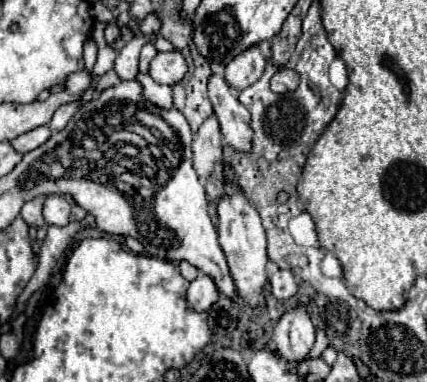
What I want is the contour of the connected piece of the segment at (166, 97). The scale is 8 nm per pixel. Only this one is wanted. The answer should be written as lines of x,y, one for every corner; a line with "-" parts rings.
137,74
137,82
141,82
143,98
147,98
147,102
151,102
151,104
155,104
163,110
173,108
173,90
171,90
171,86
157,84
149,74

